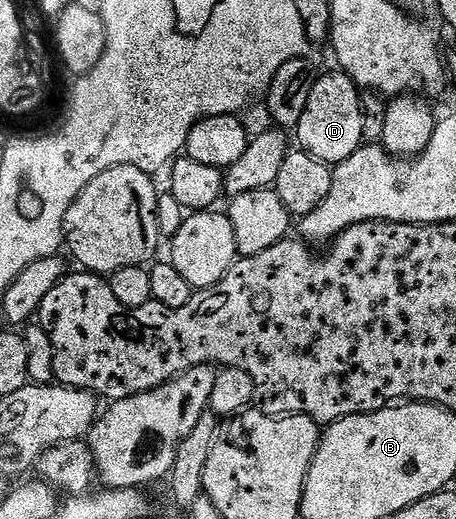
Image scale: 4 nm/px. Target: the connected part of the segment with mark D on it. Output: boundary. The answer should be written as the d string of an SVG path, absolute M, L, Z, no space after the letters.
M333 71L322 73L316 87L312 87L312 95L308 99L308 107L304 107L304 115L300 119L296 136L301 152L310 153L316 160L325 161L333 167L348 159L364 142L364 115L362 114L362 93L358 84L346 73Z

